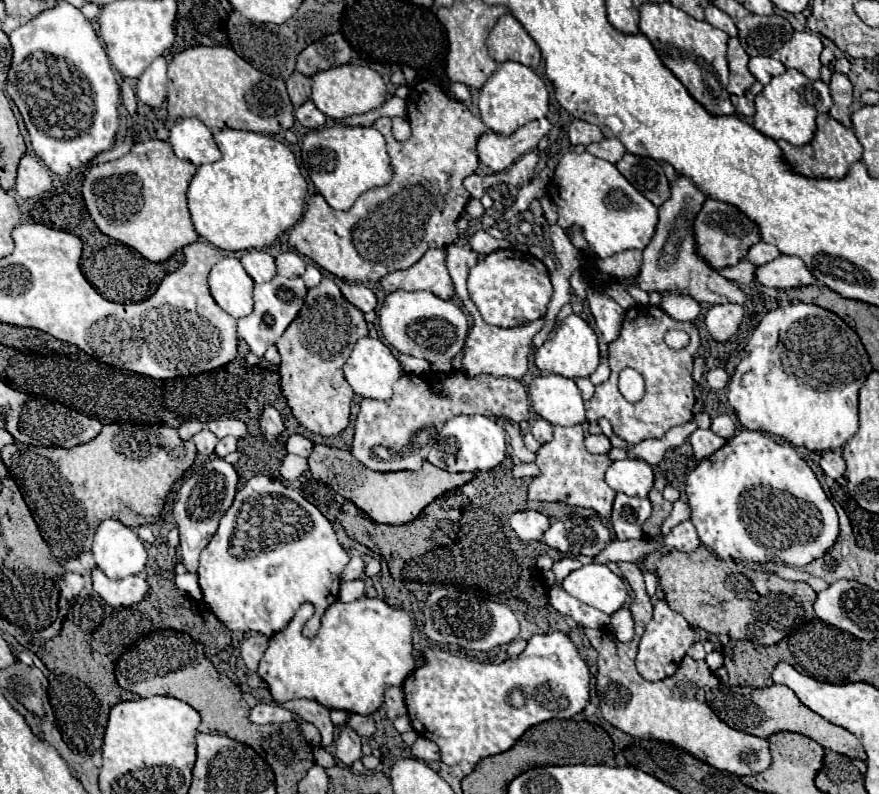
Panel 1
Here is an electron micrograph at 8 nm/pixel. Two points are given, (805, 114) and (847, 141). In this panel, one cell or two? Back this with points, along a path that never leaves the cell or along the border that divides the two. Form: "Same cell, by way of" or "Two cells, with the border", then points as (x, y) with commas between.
Two cells, with the border (776, 141), (783, 139), (795, 146), (804, 146), (812, 142), (816, 132), (816, 117), (820, 113), (829, 113)

